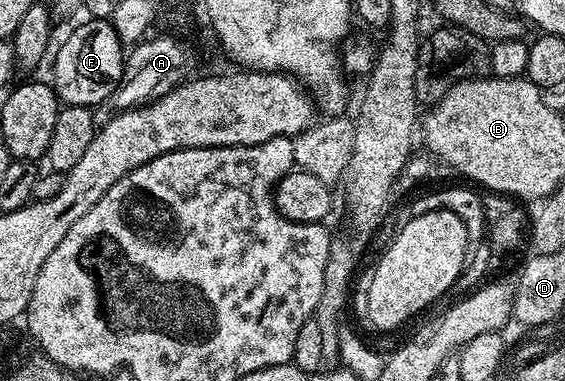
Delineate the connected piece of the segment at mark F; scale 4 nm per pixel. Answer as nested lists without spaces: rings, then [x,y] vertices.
[[[88,19],[86,21],[86,23],[78,26],[59,47],[52,65],[50,81],[63,104],[95,108],[100,103],[105,104],[120,84],[126,53],[122,41],[116,35],[114,26],[109,20]]]

